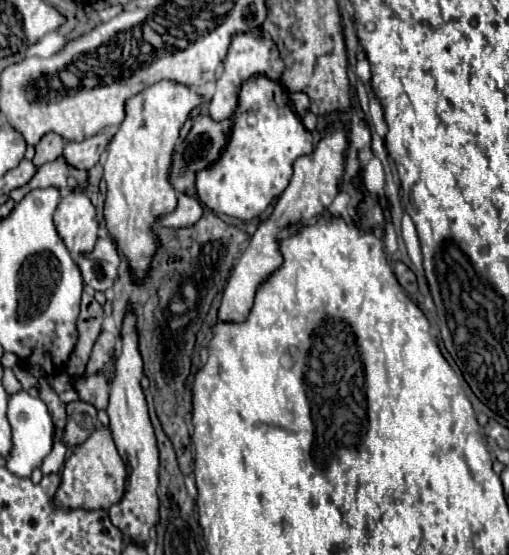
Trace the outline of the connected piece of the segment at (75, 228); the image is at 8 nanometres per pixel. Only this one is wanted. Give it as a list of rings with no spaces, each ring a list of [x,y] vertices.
[[[70,193],[60,201],[54,225],[70,253],[80,255],[94,249],[98,239],[96,209],[84,193]]]

